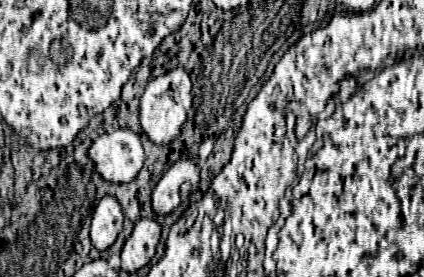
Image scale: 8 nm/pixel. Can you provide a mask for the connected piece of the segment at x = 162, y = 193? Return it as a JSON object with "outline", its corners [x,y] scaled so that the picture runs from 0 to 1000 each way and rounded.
{"outline":[[[429,570],[401,599],[401,614],[377,643],[358,686],[358,758],[373,780],[401,773],[425,744],[453,693],[467,686],[472,628],[467,599],[448,570]]]}

